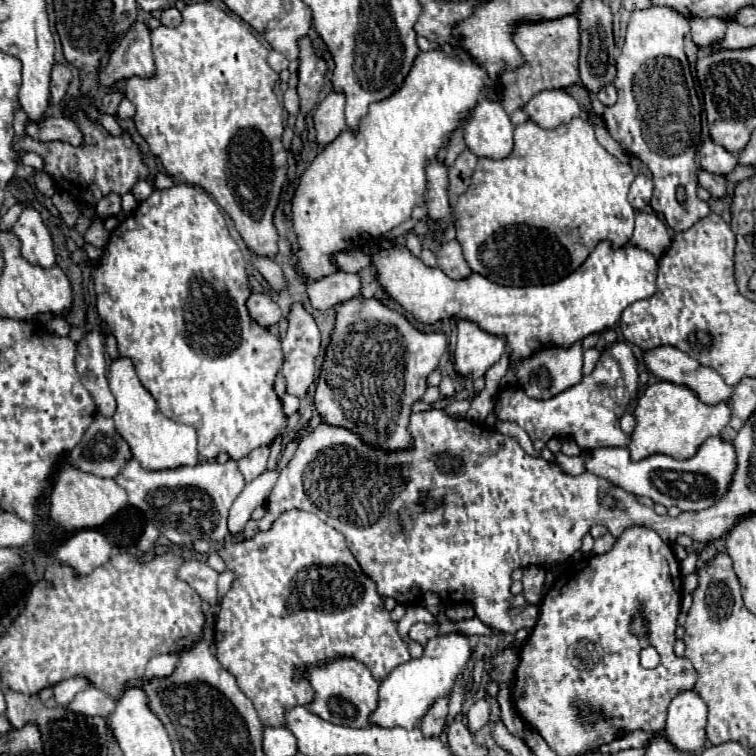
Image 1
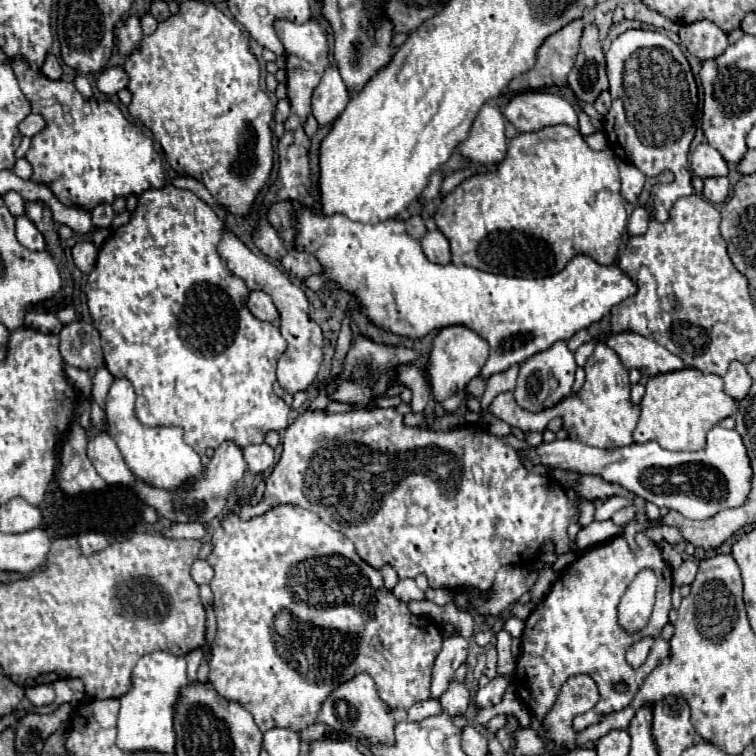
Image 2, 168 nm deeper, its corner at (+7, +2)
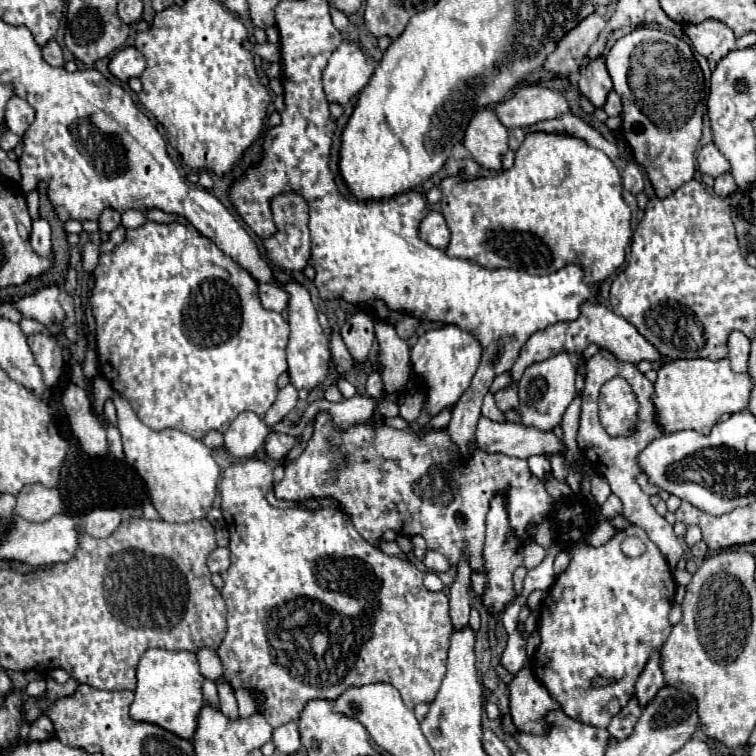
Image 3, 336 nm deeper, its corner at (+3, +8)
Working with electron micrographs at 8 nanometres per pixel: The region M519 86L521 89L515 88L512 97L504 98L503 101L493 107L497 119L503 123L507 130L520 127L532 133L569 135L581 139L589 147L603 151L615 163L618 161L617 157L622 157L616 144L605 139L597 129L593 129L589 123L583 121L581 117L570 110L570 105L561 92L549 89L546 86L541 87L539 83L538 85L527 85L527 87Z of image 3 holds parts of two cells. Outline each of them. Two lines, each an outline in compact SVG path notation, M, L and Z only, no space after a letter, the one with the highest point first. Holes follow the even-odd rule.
M519 85L514 89L512 97L494 105L497 119L507 130L520 127L527 131L528 127L539 121L555 119L570 110L566 97L558 90L538 85Z
M571 110L567 111L567 113L562 113L562 115L555 117L555 119L539 121L528 127L527 131L532 133L569 135L576 139L581 139L581 141L587 143L587 146L603 151L615 163L618 161L617 157L622 157L616 144L605 139L597 129L593 129L589 123L583 121L581 117L575 115Z

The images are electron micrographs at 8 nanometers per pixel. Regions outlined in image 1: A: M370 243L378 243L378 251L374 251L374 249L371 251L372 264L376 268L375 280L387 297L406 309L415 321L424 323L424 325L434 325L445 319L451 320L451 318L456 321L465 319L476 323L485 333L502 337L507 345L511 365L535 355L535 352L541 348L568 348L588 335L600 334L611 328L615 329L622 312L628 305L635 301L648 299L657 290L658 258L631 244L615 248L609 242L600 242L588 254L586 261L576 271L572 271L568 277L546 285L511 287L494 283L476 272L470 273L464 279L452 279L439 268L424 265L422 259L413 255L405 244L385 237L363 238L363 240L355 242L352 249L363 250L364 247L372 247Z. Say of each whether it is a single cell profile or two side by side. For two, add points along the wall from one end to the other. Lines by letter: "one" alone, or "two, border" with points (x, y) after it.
A: one

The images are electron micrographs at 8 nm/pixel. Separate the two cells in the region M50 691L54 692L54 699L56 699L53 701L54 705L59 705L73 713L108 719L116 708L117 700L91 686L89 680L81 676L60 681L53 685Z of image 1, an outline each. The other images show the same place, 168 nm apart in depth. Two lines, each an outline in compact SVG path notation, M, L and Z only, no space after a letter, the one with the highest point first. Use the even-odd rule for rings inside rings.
M75 676L71 679L60 681L60 683L56 683L56 685L50 688L51 693L54 692L54 699L56 699L53 703L54 705L66 708L67 704L74 699L79 691L85 691L90 686L91 683L89 680L81 676Z
M90 686L85 691L79 691L67 704L66 710L89 717L100 716L108 719L114 712L116 703L117 700L109 697L104 691Z

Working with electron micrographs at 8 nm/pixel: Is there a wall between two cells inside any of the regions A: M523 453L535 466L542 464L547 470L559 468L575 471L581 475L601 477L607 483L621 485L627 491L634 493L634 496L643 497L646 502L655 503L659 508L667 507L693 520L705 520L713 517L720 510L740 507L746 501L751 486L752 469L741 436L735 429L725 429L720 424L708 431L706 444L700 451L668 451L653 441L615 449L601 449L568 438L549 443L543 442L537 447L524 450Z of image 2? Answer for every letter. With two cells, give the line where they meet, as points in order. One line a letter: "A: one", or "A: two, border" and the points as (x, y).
A: one

